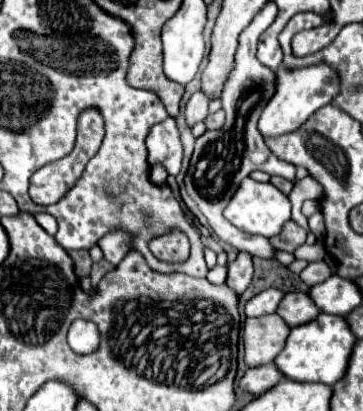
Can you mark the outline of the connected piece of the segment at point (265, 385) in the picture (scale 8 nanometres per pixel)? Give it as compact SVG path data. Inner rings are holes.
M268 363L268 365L262 365L262 367L248 369L244 373L244 377L240 379L240 387L244 391L262 391L262 393L266 393L268 389L272 389L282 379L284 379L284 375L280 373L280 369L276 369L274 363Z

